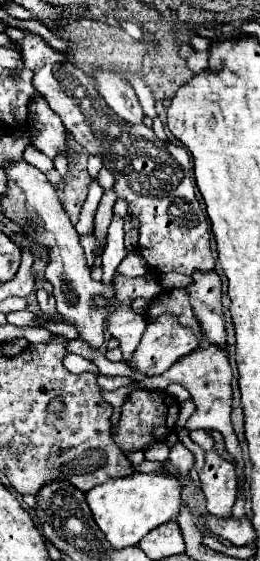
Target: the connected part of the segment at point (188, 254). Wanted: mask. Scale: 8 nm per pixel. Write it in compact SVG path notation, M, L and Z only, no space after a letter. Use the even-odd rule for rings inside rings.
M27 32L21 42L21 58L33 70L33 86L45 96L51 110L59 114L73 138L93 156L101 156L103 166L115 176L117 198L127 200L129 214L139 220L137 252L155 274L211 272L215 260L209 244L209 218L203 210L193 176L193 162L185 148L161 142L147 126L129 126L89 86L87 74L67 64L65 56L55 52L37 34Z

